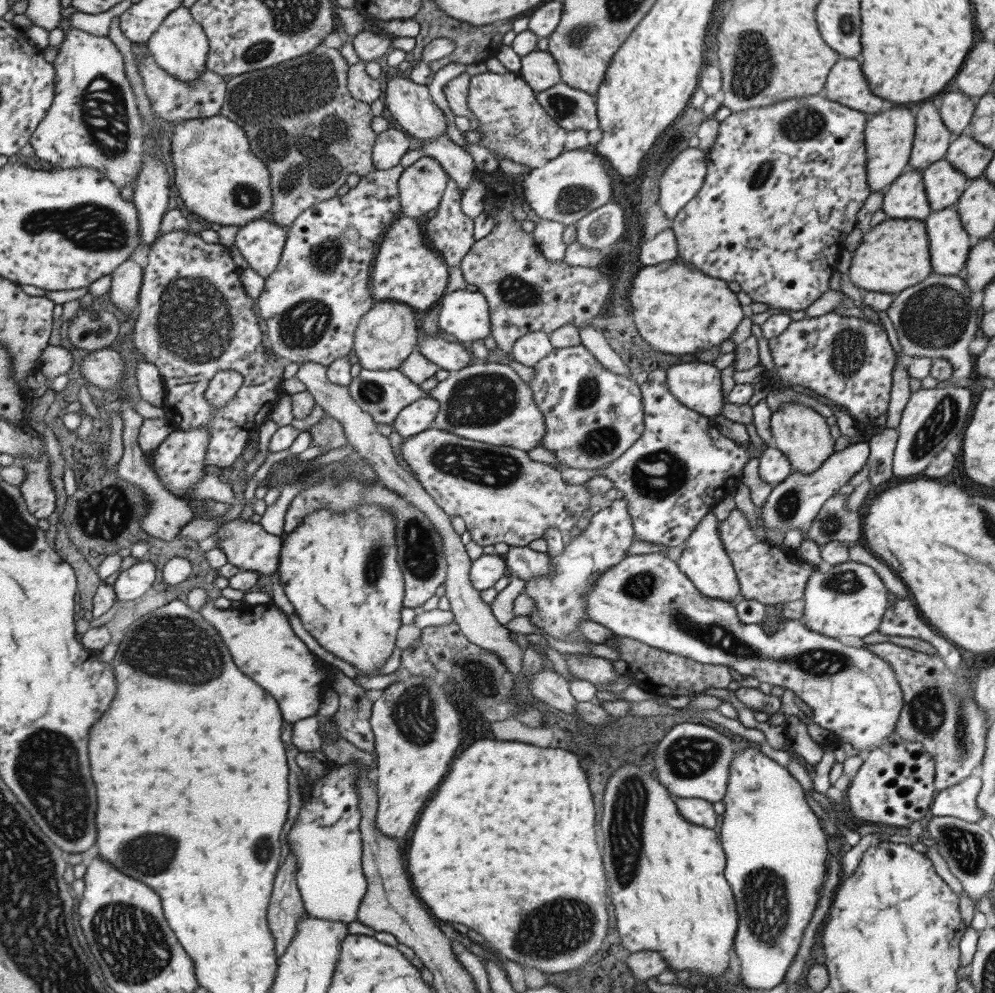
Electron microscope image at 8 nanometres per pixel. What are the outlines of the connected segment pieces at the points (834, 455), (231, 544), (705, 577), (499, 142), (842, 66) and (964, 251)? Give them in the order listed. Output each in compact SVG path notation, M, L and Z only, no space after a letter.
M849 444L843 450L837 452L834 450L820 467L811 474L791 472L781 483L773 485L770 493L767 495L765 505L760 508L762 515L762 526L768 530L778 530L778 532L787 532L788 530L798 530L802 539L800 545L795 549L799 560L805 564L817 565L821 562L820 547L816 542L806 537L806 532L811 521L815 518L822 504L857 471L863 468L868 457L868 445Z
M241 517L225 521L214 533L219 536L216 546L225 554L226 563L238 569L252 570L265 577L273 576L277 571L282 537L273 536L263 530L259 523L243 520Z
M709 512L694 526L685 539L685 548L680 549L676 560L678 570L689 579L701 595L709 599L717 599L728 603L739 600L740 586L736 580L730 558L726 555L718 535L719 522Z
M490 71L470 76L468 82L467 108L474 116L472 122L478 125L475 130L480 134L481 144L498 161L500 158L507 158L511 162L524 164L532 168L545 165L548 160L559 156L564 150L566 130L561 128L554 118L551 118L536 102L534 93L527 83L517 73L497 74Z
M841 60L827 73L822 96L859 112L877 113L883 109L883 100L871 96L857 60Z
M951 206L943 210L930 211L924 221L928 240L929 262L934 274L941 276L956 275L965 266L965 261L973 241L963 230L958 212Z

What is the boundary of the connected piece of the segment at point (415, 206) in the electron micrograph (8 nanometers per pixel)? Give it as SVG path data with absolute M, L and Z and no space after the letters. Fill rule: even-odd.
M422 155L398 178L400 211L405 217L415 218L435 210L448 179L436 160Z

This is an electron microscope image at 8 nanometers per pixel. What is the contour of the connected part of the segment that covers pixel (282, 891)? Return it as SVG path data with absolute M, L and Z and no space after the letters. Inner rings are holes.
M290 852L276 870L266 923L274 938L274 955L278 958L284 953L296 931L296 922L305 915L304 906L295 884L296 860Z

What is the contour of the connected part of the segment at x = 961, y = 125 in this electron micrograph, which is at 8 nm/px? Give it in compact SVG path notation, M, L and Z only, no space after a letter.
M947 91L941 96L938 113L951 136L957 137L963 133L970 123L976 101L959 91Z

